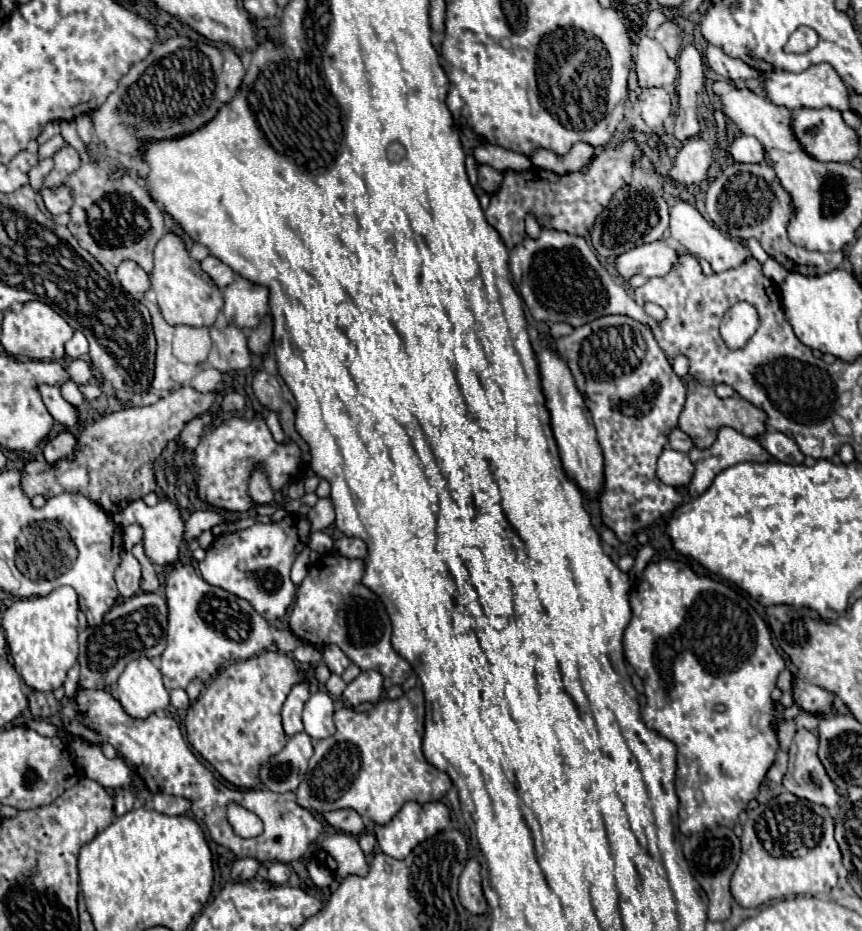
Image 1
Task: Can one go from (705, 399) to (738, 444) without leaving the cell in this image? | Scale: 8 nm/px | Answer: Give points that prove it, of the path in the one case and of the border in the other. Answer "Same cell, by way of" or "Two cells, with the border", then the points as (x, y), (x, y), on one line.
Two cells, with the border (694, 446), (699, 449), (709, 449), (716, 441), (717, 433), (721, 427), (732, 427), (735, 431), (740, 431), (747, 437), (758, 439)

